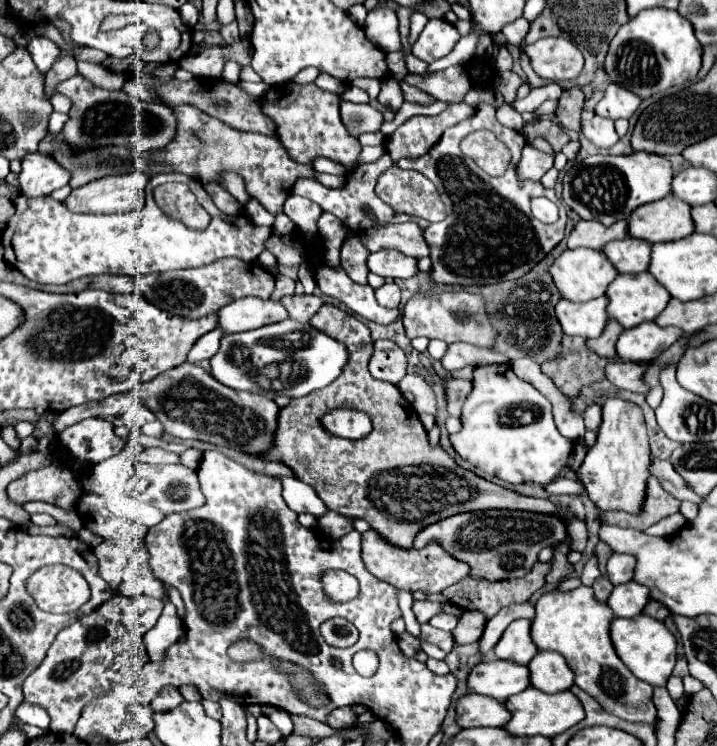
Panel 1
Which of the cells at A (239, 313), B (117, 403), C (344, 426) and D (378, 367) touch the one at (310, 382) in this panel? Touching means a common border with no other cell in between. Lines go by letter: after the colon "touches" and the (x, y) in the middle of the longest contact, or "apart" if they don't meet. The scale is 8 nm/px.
A: touches (256, 328)
B: touches (240, 390)
C: apart
D: apart

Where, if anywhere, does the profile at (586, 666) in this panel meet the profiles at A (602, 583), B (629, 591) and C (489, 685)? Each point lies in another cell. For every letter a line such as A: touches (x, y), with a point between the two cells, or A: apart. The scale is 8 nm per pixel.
A: touches (595, 597)
B: touches (610, 608)
C: apart

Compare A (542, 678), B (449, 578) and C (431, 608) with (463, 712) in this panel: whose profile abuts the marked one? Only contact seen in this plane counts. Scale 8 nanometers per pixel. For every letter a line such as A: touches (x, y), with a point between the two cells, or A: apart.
A: apart
B: apart
C: apart

